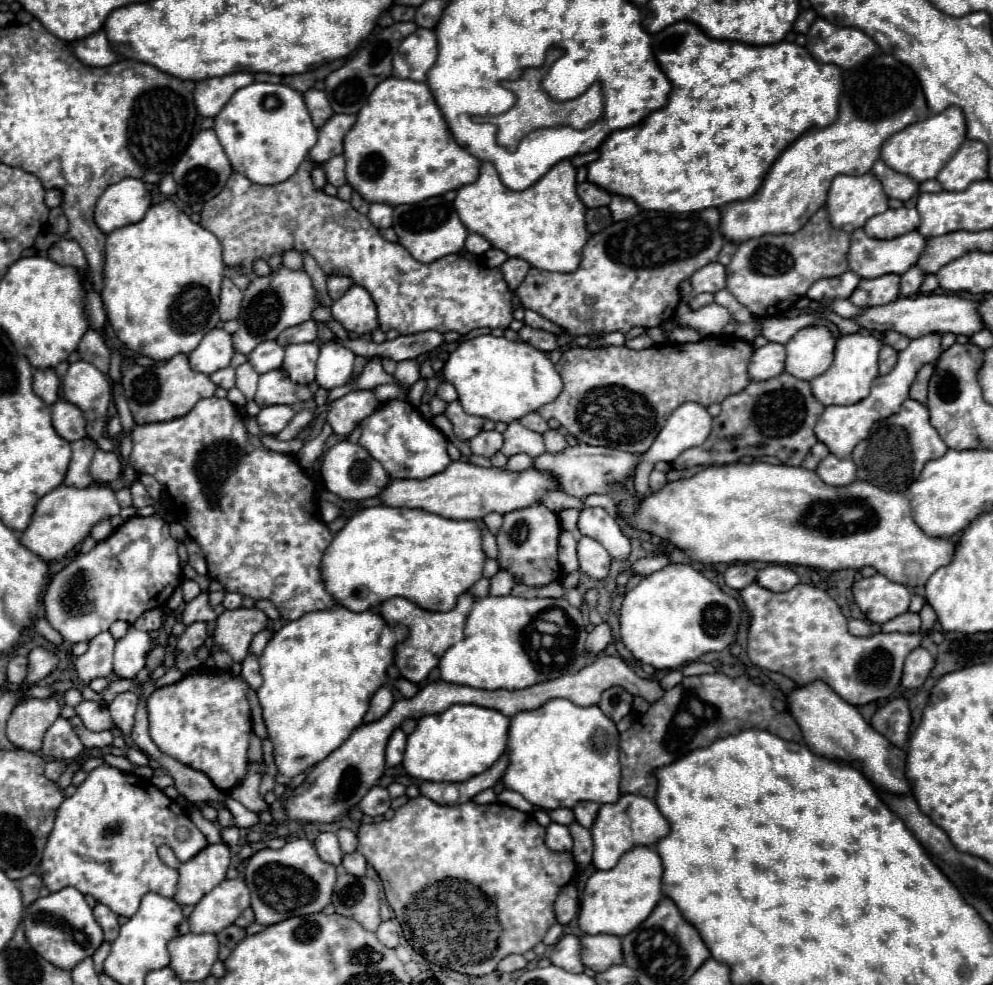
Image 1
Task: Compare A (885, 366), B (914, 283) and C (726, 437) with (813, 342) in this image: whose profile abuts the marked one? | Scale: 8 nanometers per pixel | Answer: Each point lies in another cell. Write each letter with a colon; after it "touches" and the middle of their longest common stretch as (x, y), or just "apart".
A: apart
B: apart
C: touches (796, 376)

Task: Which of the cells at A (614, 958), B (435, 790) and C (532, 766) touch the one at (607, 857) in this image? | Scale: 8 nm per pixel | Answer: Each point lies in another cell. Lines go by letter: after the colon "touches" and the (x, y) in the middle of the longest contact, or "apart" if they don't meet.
A: apart
B: apart
C: touches (612, 802)

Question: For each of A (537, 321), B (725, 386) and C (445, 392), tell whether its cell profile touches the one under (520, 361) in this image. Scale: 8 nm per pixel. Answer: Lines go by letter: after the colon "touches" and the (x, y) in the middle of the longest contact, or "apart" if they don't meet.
A: apart
B: touches (560, 392)
C: touches (452, 385)

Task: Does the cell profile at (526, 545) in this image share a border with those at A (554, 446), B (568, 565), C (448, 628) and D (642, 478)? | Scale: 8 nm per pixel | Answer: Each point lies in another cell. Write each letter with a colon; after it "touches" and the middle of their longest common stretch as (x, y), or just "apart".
A: apart
B: touches (557, 553)
C: apart
D: apart

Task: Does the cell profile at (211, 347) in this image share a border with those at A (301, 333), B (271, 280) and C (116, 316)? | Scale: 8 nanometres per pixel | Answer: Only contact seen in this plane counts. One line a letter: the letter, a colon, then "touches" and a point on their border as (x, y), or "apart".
A: apart
B: touches (233, 343)
C: touches (201, 339)

